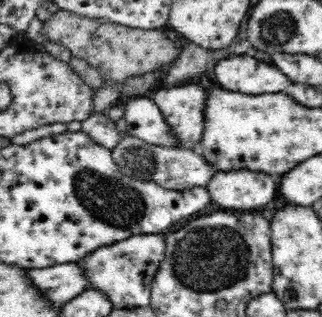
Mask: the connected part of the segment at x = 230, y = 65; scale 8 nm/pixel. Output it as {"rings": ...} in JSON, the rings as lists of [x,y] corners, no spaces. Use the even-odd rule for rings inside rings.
{"rings":[[[248,55],[218,61],[214,73],[220,87],[228,91],[276,93],[285,91],[288,85],[288,77],[282,75],[280,69]]]}

